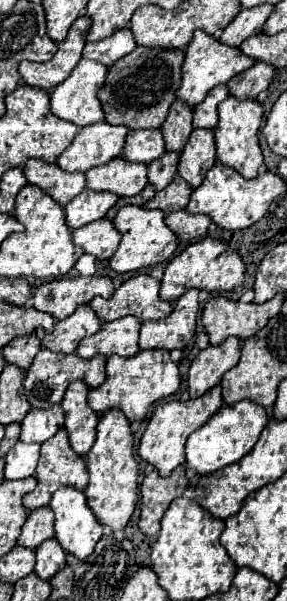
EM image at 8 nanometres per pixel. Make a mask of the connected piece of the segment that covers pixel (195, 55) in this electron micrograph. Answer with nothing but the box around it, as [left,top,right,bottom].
[178,30,256,106]

